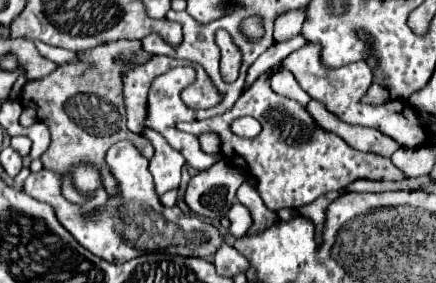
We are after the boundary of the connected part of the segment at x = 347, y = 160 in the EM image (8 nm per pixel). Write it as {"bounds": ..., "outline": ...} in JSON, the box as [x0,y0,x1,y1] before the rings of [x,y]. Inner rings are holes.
{"bounds":[176,74,404,212],"outline":[[[262,74],[246,90],[246,102],[236,102],[228,110],[228,114],[218,114],[214,118],[198,122],[182,122],[176,128],[196,136],[204,132],[218,134],[222,142],[222,154],[226,156],[226,160],[238,166],[240,170],[252,174],[252,178],[258,182],[258,192],[264,204],[274,212],[280,208],[300,208],[304,204],[310,204],[318,196],[332,190],[340,190],[358,178],[404,178],[404,174],[390,162],[390,158],[350,150],[350,146],[346,146],[342,138],[318,128],[310,114],[306,114],[304,106],[272,92],[268,74]],[[238,116],[258,118],[258,122],[262,124],[262,134],[252,140],[230,134],[228,126]]]}

